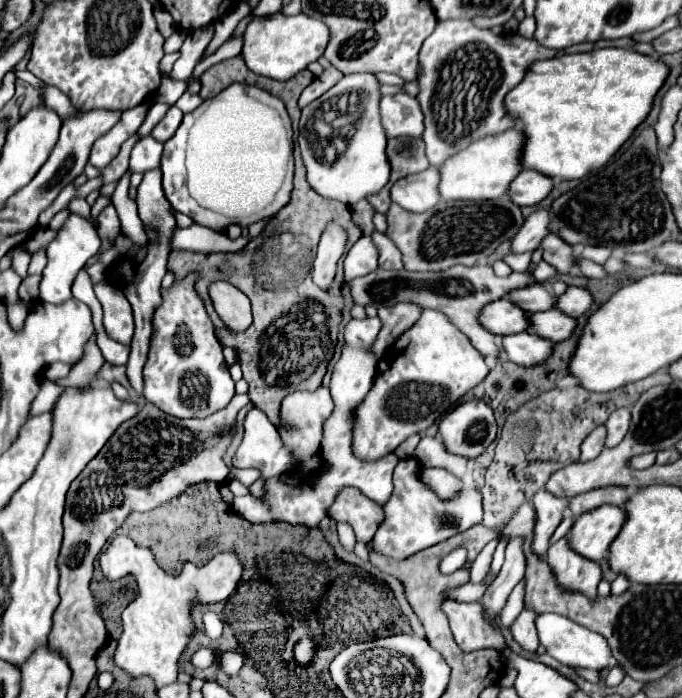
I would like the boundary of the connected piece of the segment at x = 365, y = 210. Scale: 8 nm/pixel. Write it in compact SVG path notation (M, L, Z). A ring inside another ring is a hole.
M360 200L352 206L352 222L358 226L358 228L364 228L366 234L370 234L370 230L374 228L372 224L372 218L374 218L376 210L372 208L372 204L368 204L368 200Z

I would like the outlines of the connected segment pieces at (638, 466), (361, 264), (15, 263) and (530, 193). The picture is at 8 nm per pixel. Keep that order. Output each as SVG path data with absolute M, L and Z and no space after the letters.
M650 452L650 454L642 454L642 456L634 456L630 460L630 466L634 470L644 470L644 468L650 468L654 464L654 460L656 460L656 452Z
M362 236L346 254L344 260L344 274L346 280L366 276L368 272L374 272L378 268L378 250L372 244L372 238Z
M14 248L14 250L10 250L10 252L8 252L8 256L12 258L12 270L14 270L14 272L18 272L18 274L24 278L24 276L26 276L26 272L28 272L30 254L28 254L28 252L24 252L24 250L20 250L20 248Z
M522 170L520 176L510 186L510 198L518 206L534 206L542 202L550 190L554 188L554 180L536 170Z

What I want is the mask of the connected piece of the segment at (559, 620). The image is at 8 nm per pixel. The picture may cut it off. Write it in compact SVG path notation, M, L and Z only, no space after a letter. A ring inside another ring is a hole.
M548 612L548 614L540 614L538 620L536 620L536 628L538 628L538 634L540 634L540 644L546 646L546 652L560 660L562 664L566 666L572 666L572 668L588 668L588 670L610 670L614 668L618 662L616 658L612 656L610 648L608 648L608 642L604 640L604 636L568 620L566 616L560 616L560 614L554 614L554 612Z

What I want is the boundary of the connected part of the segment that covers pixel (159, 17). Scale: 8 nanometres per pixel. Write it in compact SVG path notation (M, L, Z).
M162 6L154 8L154 16L156 16L156 22L158 22L158 30L164 38L168 38L170 34L173 34L174 20L172 20L172 16L168 16L168 12L164 12Z

